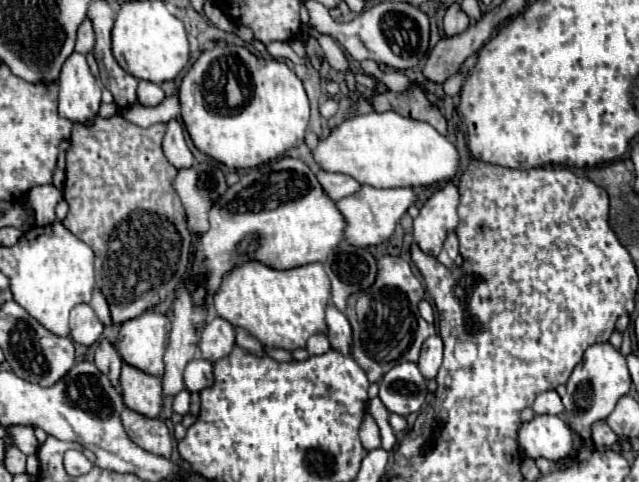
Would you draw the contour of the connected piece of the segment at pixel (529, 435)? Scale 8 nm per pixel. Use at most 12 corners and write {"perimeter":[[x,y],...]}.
{"perimeter":[[559,416],[519,430],[527,458],[565,460],[573,432]]}

